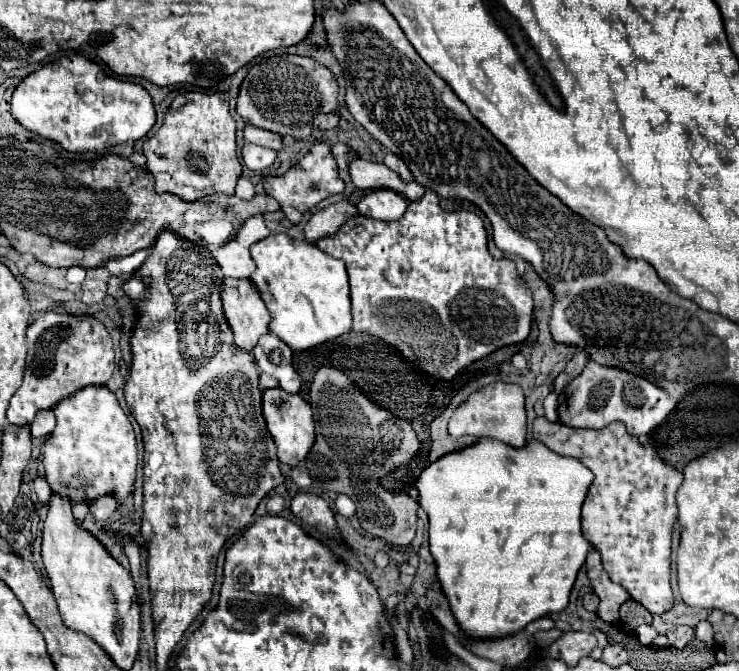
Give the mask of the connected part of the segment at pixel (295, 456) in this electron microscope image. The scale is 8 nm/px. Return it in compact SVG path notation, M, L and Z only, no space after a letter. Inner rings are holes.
M269 388L263 394L263 416L275 440L279 462L287 466L299 466L301 462L305 462L315 442L315 420L313 420L311 404L305 402L299 394L287 394L281 388Z

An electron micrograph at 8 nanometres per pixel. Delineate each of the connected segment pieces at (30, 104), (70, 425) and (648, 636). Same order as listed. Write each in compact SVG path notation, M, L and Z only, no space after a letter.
M67 54L23 78L13 92L11 114L27 130L47 140L59 142L69 152L101 152L107 146L139 140L155 124L153 100L143 86L107 76L97 62L79 54Z
M87 386L63 398L55 408L55 432L41 446L41 462L51 490L71 502L111 496L121 508L135 490L137 442L133 426L107 386Z
M645 624L645 626L639 626L637 630L635 630L635 634L637 634L637 638L639 638L639 642L641 644L645 644L645 646L649 646L659 634L657 634L657 630L651 626L651 624Z

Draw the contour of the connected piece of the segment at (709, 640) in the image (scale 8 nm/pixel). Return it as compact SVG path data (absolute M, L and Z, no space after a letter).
M705 620L705 622L701 622L699 626L695 628L696 638L706 642L709 645L714 645L714 636L713 636L713 628L711 628L711 624Z

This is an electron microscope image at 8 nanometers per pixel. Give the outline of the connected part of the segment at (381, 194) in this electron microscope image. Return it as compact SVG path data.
M373 190L359 204L359 214L375 220L399 220L407 210L407 200L393 190Z

